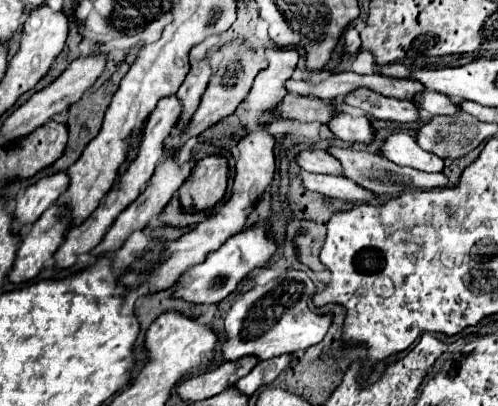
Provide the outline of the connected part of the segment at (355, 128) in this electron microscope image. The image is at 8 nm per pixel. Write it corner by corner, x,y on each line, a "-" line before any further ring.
350,111
334,113
334,117
328,121
328,129
338,139
350,143
370,143
374,137
370,121
364,115
352,115

